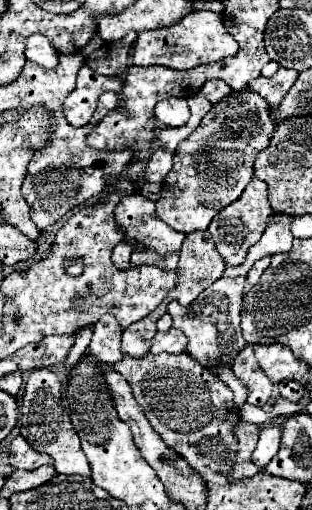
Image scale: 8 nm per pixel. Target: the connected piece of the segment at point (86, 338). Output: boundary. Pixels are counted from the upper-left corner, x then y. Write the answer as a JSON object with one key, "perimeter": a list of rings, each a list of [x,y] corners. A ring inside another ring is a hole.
{"perimeter":[[[86,327],[86,329],[82,329],[82,331],[76,335],[76,343],[74,343],[74,347],[70,349],[70,353],[68,353],[68,357],[66,357],[66,363],[64,363],[66,367],[72,367],[78,357],[84,357],[84,355],[86,355],[88,345],[90,345],[90,339],[92,339],[92,327]]]}

